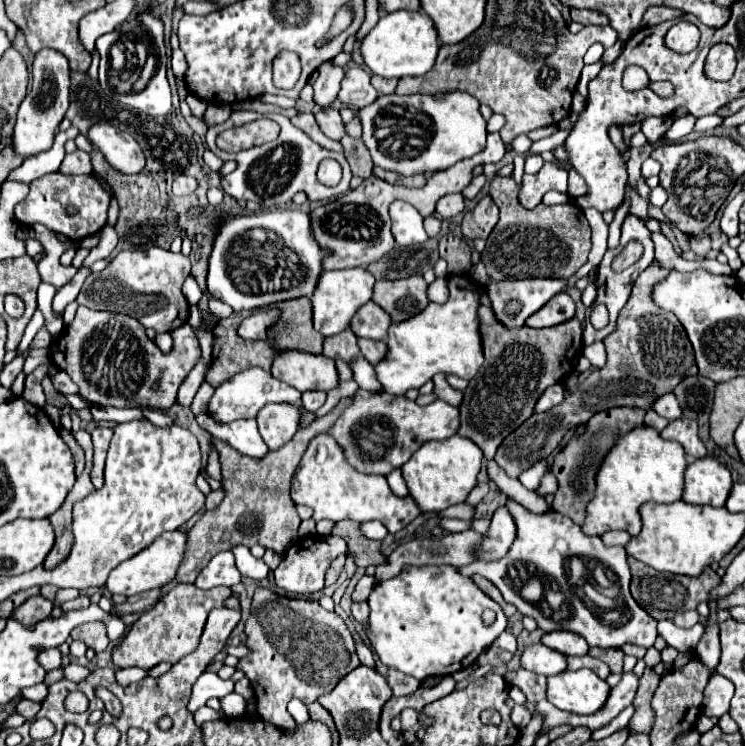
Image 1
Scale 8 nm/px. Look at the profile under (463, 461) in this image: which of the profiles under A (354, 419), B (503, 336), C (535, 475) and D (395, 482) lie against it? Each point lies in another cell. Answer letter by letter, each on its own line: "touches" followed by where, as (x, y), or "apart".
A: touches (427, 441)
B: touches (472, 441)
C: apart
D: touches (404, 481)

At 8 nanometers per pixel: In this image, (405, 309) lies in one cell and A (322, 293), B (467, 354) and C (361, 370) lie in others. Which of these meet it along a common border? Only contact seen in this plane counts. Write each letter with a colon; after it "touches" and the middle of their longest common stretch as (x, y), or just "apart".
A: touches (372, 290)
B: touches (412, 316)
C: apart

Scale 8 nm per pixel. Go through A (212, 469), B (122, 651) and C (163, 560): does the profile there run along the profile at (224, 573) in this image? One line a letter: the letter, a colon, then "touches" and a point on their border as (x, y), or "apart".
A: apart
B: touches (211, 587)
C: apart

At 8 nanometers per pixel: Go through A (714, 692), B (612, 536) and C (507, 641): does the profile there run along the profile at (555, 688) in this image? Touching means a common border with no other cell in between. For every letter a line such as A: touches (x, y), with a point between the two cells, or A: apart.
A: apart
B: apart
C: apart

